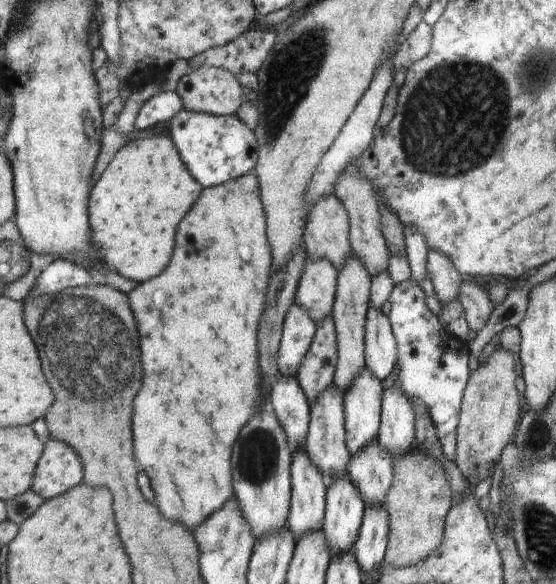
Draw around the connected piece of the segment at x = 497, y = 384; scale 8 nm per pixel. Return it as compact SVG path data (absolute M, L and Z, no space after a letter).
M498 348L488 349L486 361L472 371L464 388L461 412L457 425L457 444L454 463L468 483L477 485L482 479L492 477L506 443L515 437L516 425L520 421L520 395L516 391L514 355L512 351Z

